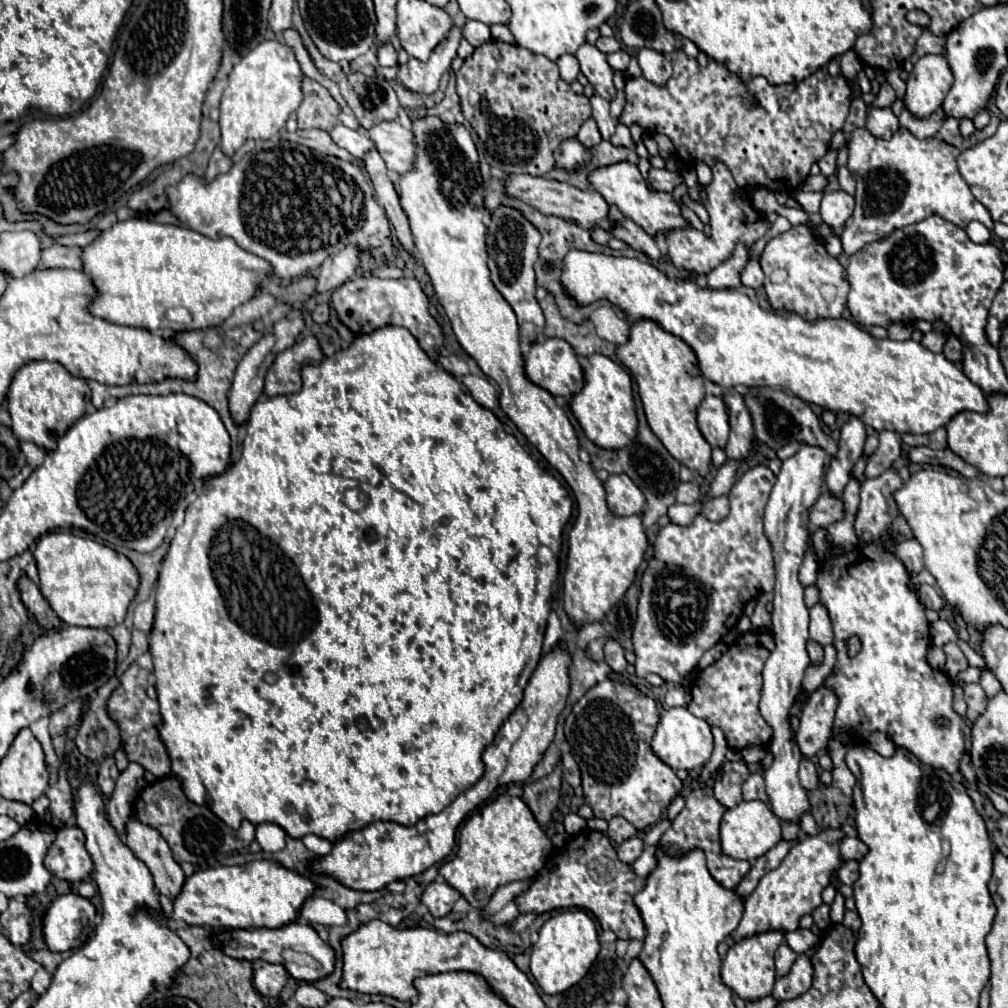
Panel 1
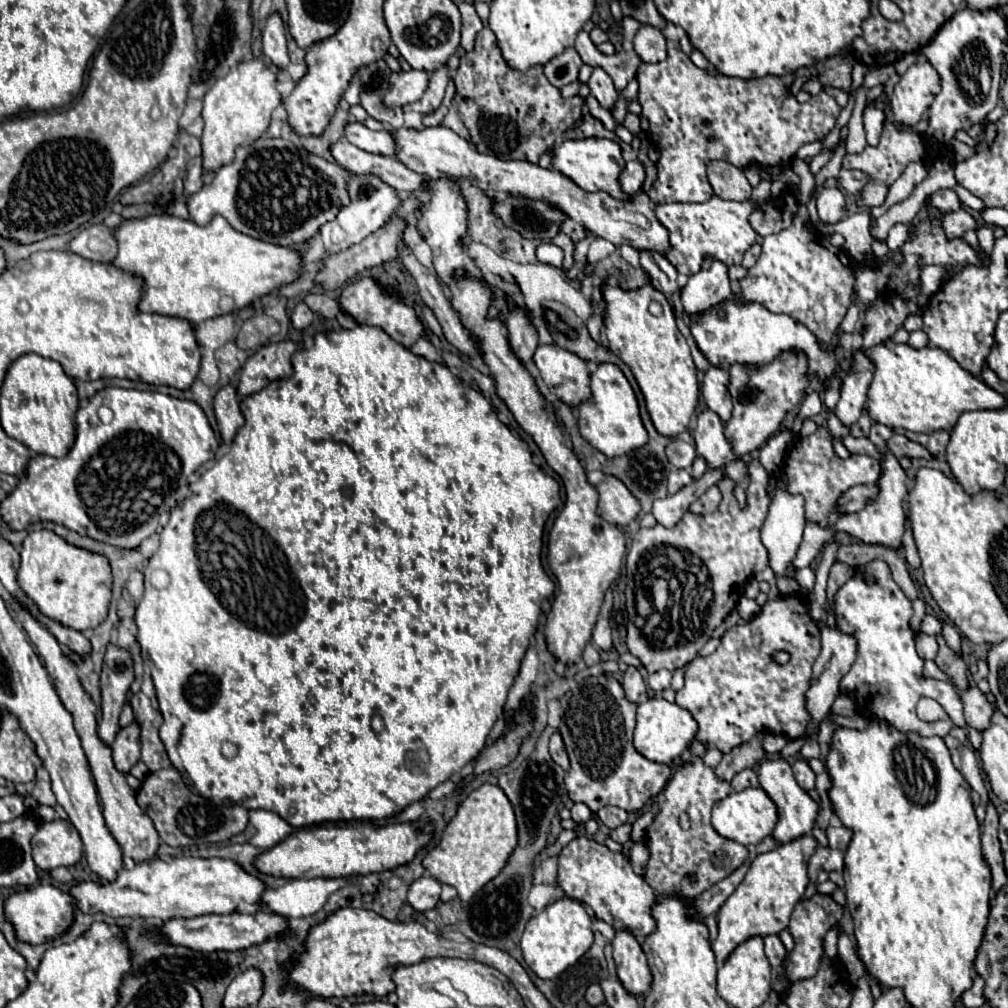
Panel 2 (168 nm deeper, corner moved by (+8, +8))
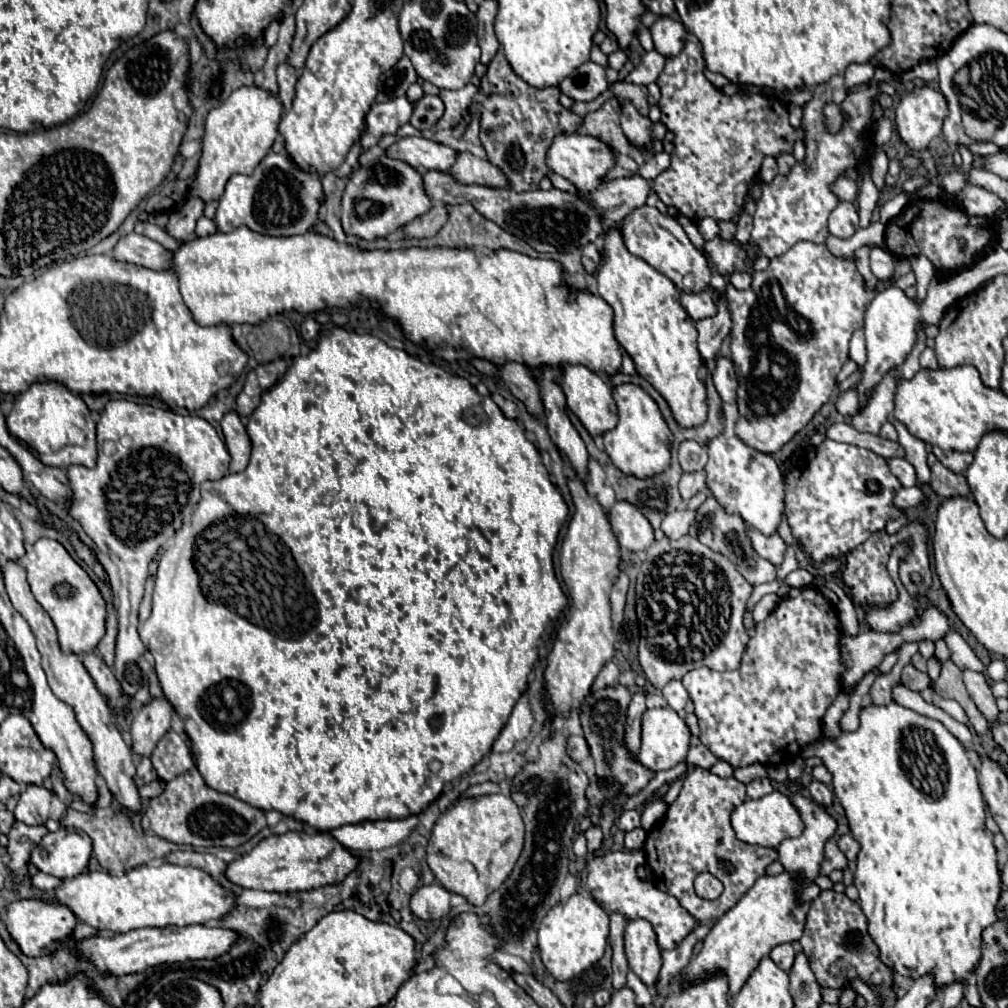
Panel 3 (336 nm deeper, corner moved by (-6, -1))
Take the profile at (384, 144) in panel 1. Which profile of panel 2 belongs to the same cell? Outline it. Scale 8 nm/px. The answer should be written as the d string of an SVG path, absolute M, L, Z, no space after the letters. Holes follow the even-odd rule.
M437 126L437 128L423 128L423 130L395 130L395 144L397 144L397 160L401 160L411 170L425 174L433 180L447 178L455 184L471 182L473 186L479 186L481 190L493 190L493 192L507 192L513 196L525 196L525 198L541 198L549 202L551 206L563 210L571 220L581 222L587 230L591 230L595 236L601 236L615 246L629 244L635 250L651 250L659 254L669 252L669 230L657 222L657 216L653 212L653 204L647 193L657 177L657 169L648 157L650 143L643 139L639 148L638 160L643 163L646 178L642 185L644 192L635 194L629 200L617 200L609 198L605 192L589 194L585 190L577 190L569 178L563 174L557 174L557 170L545 170L531 162L519 162L519 160L499 160L495 156L487 156L477 152L465 138L457 136L453 130Z

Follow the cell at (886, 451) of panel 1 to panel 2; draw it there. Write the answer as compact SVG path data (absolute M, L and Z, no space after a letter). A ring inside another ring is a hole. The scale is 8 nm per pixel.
M825 426L817 428L811 436L797 438L783 468L785 490L789 494L799 494L805 498L805 518L807 522L819 526L833 526L833 522L837 522L837 518L843 516L837 510L837 500L841 498L843 492L859 484L875 484L879 480L879 474L881 466L875 458L859 454L851 454L845 460L839 458L833 450L829 430Z

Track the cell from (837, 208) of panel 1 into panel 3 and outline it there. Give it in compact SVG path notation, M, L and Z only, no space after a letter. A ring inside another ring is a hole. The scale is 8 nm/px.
M841 201L829 215L829 233L847 239L857 231L857 227L859 227L859 215L855 205Z

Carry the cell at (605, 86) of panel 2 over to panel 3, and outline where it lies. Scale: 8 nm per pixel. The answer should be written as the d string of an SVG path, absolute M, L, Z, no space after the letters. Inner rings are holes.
M619 101L619 117L621 117L621 127L627 139L635 143L635 147L645 147L651 141L651 127L653 123L649 117L643 117L631 101Z

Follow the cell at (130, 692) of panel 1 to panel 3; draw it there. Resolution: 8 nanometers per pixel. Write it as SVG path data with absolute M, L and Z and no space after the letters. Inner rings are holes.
M169 731L161 743L157 743L151 763L163 781L171 781L195 765L185 739L175 731Z

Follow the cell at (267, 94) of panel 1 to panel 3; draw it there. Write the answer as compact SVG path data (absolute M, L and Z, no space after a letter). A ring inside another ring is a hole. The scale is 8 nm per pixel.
M257 85L239 87L229 95L227 101L211 109L205 123L199 171L189 193L199 195L205 203L209 203L211 199L219 199L223 195L225 183L229 181L231 175L235 173L251 175L251 171L269 153L275 137L279 135L277 127L281 115L283 115L283 105L277 99L277 95Z

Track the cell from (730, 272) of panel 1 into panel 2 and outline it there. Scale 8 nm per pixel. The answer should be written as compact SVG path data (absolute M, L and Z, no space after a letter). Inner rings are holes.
M715 260L709 270L689 276L687 286L681 290L681 302L687 316L703 314L727 298L731 298L727 266L719 260Z

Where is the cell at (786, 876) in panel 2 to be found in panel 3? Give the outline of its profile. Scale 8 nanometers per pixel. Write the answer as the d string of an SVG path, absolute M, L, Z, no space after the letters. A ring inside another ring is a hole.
M787 871L779 875L761 875L755 885L739 899L739 903L717 919L705 937L701 953L683 971L685 979L695 983L713 971L723 971L729 979L729 993L735 997L761 957L767 957L779 943L793 943L801 939L809 905L819 893L821 889L813 881L793 879Z

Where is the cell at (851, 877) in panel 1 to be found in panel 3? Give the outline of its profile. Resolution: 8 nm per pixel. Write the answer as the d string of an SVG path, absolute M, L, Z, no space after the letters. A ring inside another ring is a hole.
M831 839L831 841L825 845L825 855L823 855L823 863L821 863L819 875L829 875L829 873L835 871L835 869L843 871L843 869L847 869L847 867L849 867L847 857L839 851L835 839Z

